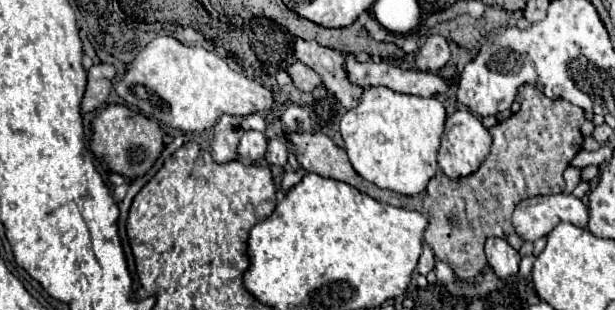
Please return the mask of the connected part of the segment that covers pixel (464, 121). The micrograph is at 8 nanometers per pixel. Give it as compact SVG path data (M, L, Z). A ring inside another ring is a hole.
M458 109L456 113L448 115L448 119L446 119L442 145L438 151L438 167L454 181L464 179L482 165L482 161L490 153L490 143L492 143L492 137L490 137L488 129L480 123L480 119L476 119L468 109Z

